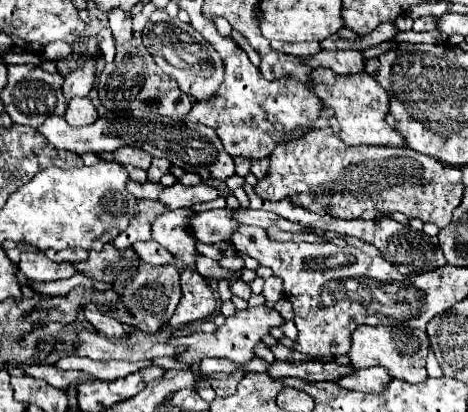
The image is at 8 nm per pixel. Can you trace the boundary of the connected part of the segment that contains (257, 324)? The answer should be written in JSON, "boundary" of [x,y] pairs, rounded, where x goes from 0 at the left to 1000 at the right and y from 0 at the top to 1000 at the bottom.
{"boundary":[[[566,740],[532,745],[528,755],[506,755],[502,765],[485,769],[485,779],[459,808],[408,808],[400,818],[382,818],[374,837],[395,837],[400,852],[391,862],[378,862],[378,871],[408,886],[438,867],[476,867],[519,886],[545,867],[545,837],[558,833],[558,823],[575,813],[583,794],[605,794],[605,789],[609,789],[609,774],[588,750],[575,750]]]}

